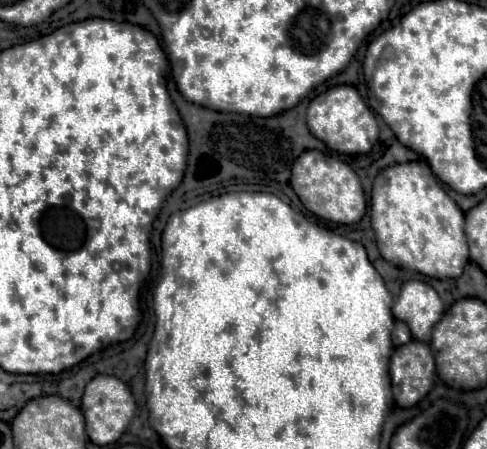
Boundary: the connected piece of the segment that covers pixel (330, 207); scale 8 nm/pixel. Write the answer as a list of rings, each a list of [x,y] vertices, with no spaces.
[[[304,151],[292,167],[290,183],[300,201],[304,203],[304,207],[320,219],[350,225],[358,223],[366,213],[364,191],[354,169],[336,157],[324,155],[322,151]]]

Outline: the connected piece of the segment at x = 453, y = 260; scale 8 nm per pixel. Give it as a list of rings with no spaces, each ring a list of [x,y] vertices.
[[[426,161],[396,163],[380,171],[372,195],[370,217],[378,249],[386,261],[436,279],[454,279],[462,275],[468,263],[464,213],[442,189]]]

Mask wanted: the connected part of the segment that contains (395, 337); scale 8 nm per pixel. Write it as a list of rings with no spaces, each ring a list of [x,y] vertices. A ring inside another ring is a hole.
[[[396,321],[396,327],[394,327],[394,333],[392,333],[392,341],[394,341],[394,345],[398,347],[398,345],[404,345],[404,343],[408,343],[412,337],[410,337],[410,329],[408,329],[408,325],[404,325],[402,321]]]

